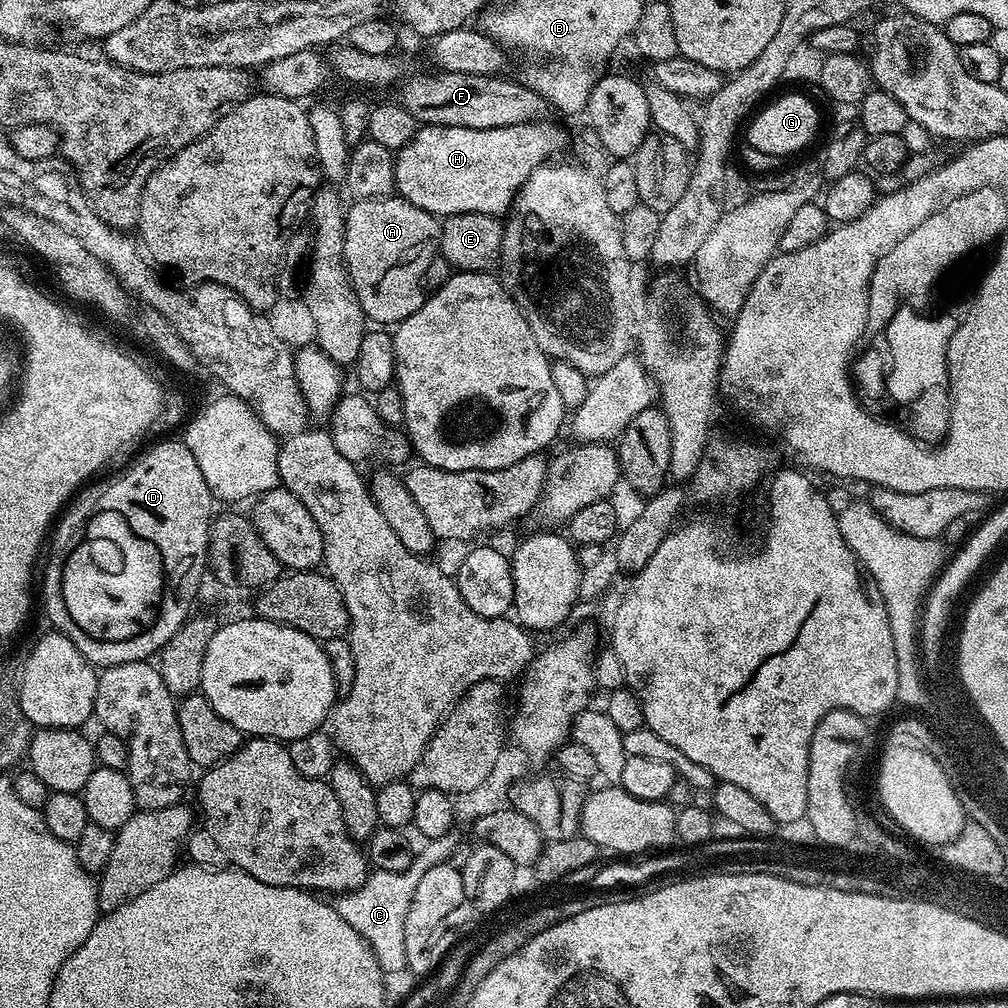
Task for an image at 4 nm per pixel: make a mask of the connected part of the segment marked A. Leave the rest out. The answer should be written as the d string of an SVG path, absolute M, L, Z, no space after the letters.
M393 194L390 196L383 196L382 198L374 198L373 200L358 200L351 205L346 212L345 218L345 266L348 268L349 280L352 283L353 290L356 291L358 302L361 303L362 310L364 311L367 319L374 322L377 320L377 325L380 326L395 326L404 320L410 314L417 312L422 305L424 305L426 299L426 285L424 283L424 271L426 266L430 266L430 258L434 258L438 255L438 249L440 246L440 225L441 221L432 213L422 210L418 206L414 206L410 201L405 200L403 196L399 194Z

